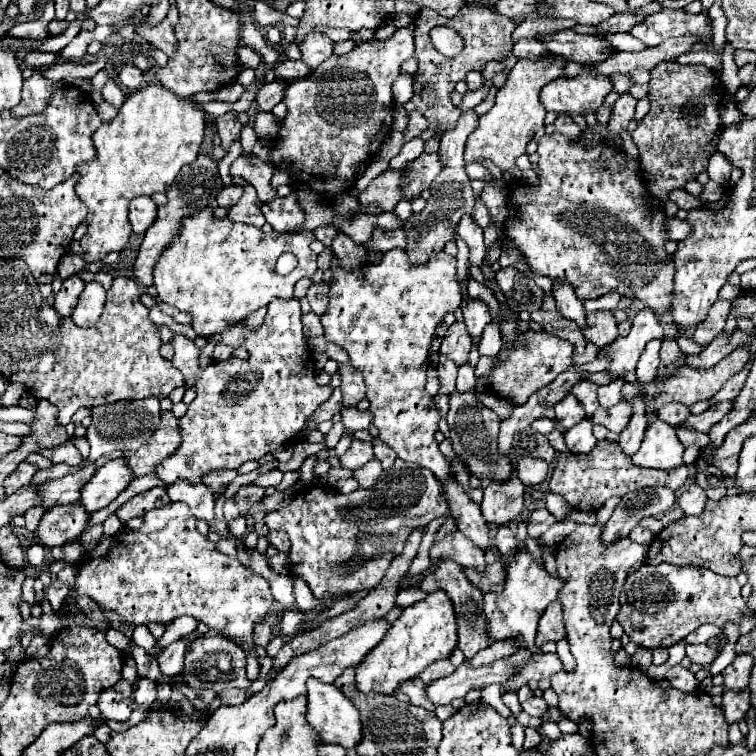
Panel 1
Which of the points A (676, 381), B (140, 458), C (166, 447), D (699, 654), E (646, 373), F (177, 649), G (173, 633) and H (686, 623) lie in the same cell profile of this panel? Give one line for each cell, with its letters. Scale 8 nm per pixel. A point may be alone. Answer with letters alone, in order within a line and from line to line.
A
B C
D
E
F
G
H

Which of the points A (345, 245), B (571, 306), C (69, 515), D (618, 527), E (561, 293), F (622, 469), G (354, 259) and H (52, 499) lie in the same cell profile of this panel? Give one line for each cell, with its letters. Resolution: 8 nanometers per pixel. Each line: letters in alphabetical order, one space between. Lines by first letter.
A G
B E
C
D
F
H

